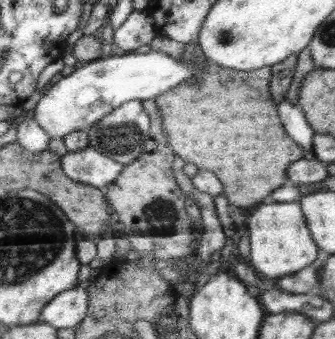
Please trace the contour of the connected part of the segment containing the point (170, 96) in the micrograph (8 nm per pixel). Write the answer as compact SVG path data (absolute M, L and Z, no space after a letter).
M157 34L147 45L151 50L165 52L176 60L185 61L186 64L203 66L203 71L197 76L198 79L181 82L177 87L171 88L155 99L158 112L161 113L163 132L167 130L165 132L168 136L167 144L173 150L173 154L180 157L185 164L198 167L199 171L214 172L216 178L224 184L223 194L234 207L253 209L262 202L268 201L268 196L273 190L288 182L286 180L288 164L302 158L302 148L286 136L276 112L276 104L270 98L268 90L273 75L271 67L262 67L253 71L224 68L209 61L197 42L180 43L160 34Z

